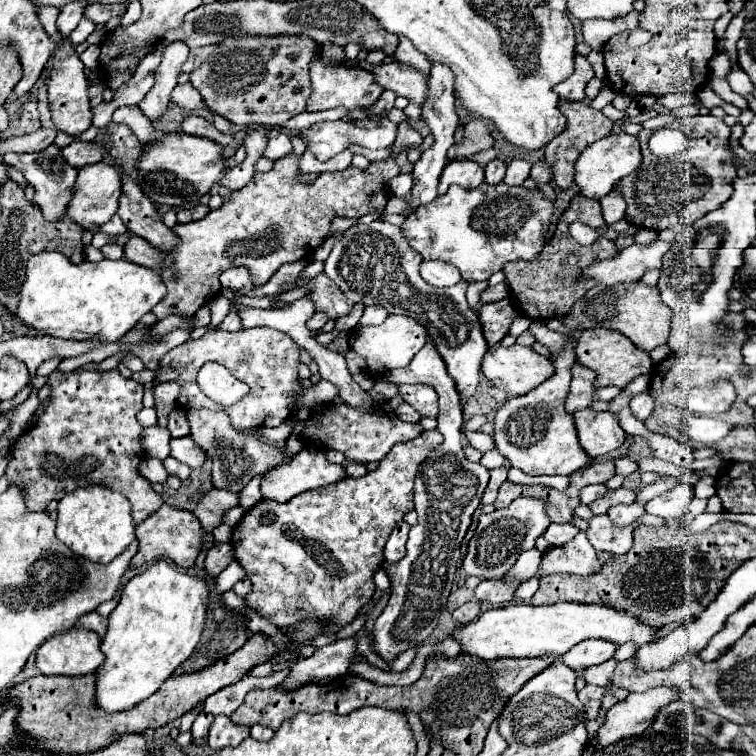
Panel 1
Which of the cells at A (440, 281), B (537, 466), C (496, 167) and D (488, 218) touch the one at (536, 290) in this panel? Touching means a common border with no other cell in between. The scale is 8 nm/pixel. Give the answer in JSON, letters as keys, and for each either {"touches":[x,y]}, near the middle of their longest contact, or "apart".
{"A":"apart","B":{"touches":[553,317]},"C":"apart","D":{"touches":[525,260]}}

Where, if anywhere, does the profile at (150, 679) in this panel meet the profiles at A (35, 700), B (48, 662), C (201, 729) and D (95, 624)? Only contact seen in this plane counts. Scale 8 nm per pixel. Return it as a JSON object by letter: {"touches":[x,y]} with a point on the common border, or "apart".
{"A":{"touches":[122,710]},"B":{"touches":[103,654]},"C":"apart","D":{"touches":[106,627]}}

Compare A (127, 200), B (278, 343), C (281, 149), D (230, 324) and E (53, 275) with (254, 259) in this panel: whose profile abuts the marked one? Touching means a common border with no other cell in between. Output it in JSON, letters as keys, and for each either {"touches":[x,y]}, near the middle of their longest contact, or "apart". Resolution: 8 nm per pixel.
{"A":{"touches":[178,242]},"B":"apart","C":{"touches":[284,157]},"D":"apart","E":{"touches":[166,289]}}

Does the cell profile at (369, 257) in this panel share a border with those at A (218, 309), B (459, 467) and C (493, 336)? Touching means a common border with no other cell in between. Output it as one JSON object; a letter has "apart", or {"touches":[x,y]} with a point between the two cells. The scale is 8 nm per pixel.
{"A":"apart","B":{"touches":[446,369]},"C":{"touches":[481,329]}}

